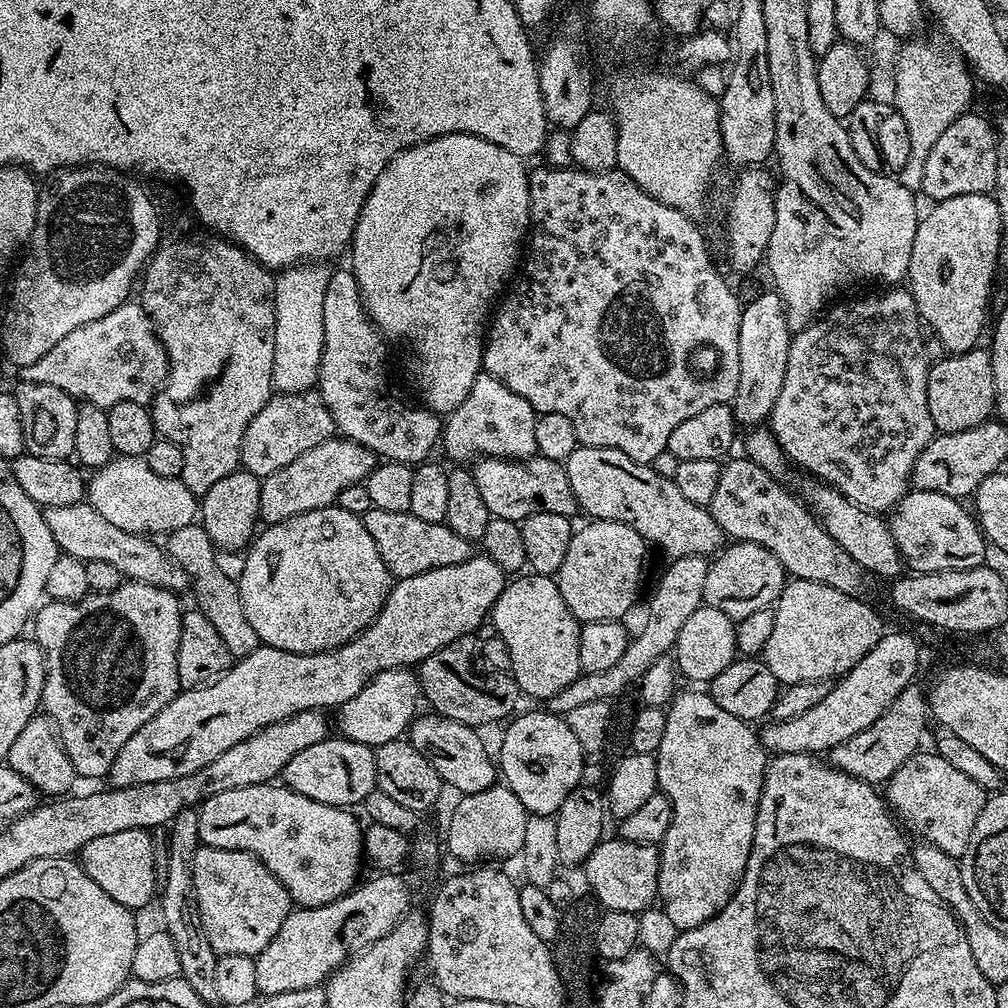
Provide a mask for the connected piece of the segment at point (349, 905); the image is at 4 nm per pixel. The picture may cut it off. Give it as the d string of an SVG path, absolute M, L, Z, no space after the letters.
M392 870L376 874L373 880L357 883L352 891L334 902L289 911L286 922L282 922L282 930L270 938L270 946L254 957L257 993L267 998L290 990L321 987L337 968L363 948L378 942L378 938L400 923L413 907L411 886L396 875L400 874Z

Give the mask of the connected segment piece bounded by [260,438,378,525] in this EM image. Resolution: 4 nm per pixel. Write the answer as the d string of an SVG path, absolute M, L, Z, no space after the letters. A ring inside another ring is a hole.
M331 438L298 455L289 465L260 482L260 520L265 525L286 522L310 510L330 508L346 486L361 483L376 467L377 457L368 448L343 438Z

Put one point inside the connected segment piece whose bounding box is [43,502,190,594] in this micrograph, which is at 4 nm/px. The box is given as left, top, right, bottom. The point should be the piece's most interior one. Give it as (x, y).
(79, 531)

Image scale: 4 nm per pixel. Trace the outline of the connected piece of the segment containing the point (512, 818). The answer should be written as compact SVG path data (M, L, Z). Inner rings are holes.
M495 784L478 794L462 797L452 810L448 822L448 832L444 844L449 852L458 860L477 863L480 858L517 857L526 835L526 812L518 796L504 784Z

